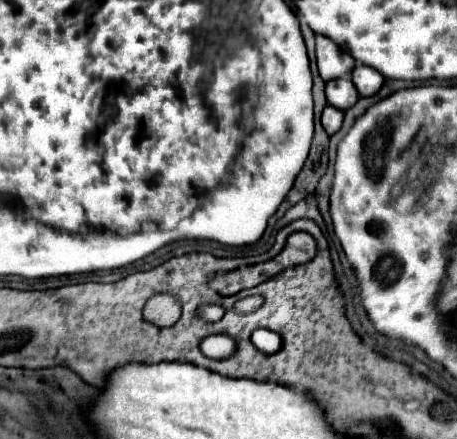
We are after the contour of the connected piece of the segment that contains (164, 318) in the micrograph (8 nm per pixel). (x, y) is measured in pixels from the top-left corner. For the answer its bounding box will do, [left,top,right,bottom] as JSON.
[143,293,179,327]

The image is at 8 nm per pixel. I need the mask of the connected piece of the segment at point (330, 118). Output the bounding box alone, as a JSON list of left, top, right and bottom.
[321,105,343,135]

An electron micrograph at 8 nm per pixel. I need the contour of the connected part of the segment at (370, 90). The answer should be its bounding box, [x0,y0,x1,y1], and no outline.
[353,65,385,97]

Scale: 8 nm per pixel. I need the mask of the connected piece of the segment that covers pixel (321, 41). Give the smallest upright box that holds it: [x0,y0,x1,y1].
[317,35,355,81]

